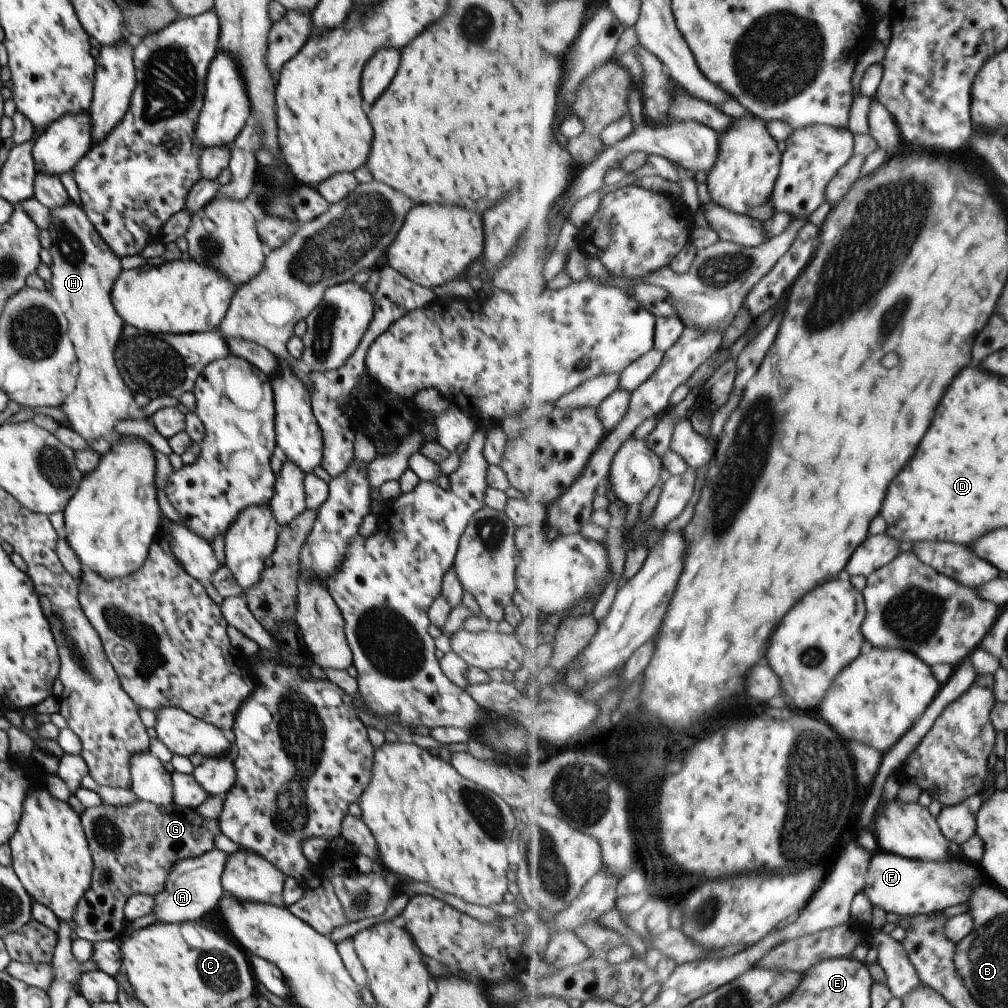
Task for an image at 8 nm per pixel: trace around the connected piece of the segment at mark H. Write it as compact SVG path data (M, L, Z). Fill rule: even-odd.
M69 200L48 211L46 230L50 238L50 293L66 316L68 337L78 362L75 388L59 407L68 420L67 428L77 432L85 441L99 440L105 432L111 431L118 420L148 419L133 400L132 392L127 390L113 364L114 348L124 325L110 301L111 285L122 271L120 258L113 254L85 216L82 207L75 202Z

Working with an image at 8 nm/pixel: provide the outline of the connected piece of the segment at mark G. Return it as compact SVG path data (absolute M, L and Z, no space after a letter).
M137 801L126 807L114 807L101 802L96 807L87 807L80 815L80 823L90 852L93 870L89 888L75 905L71 928L80 938L90 943L114 941L125 928L122 913L125 901L135 893L156 895L164 885L170 866L179 859L201 856L213 849L213 837L220 832L217 820L199 818L195 810L169 803L167 806Z

